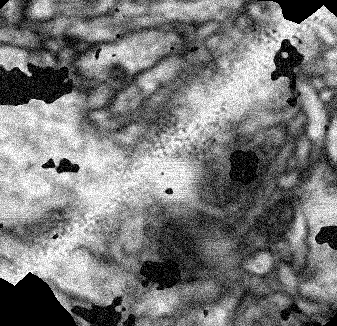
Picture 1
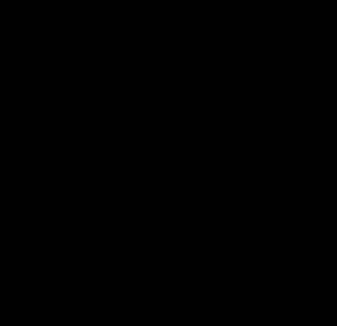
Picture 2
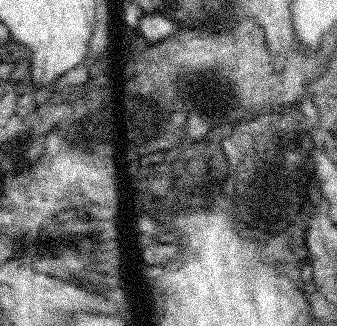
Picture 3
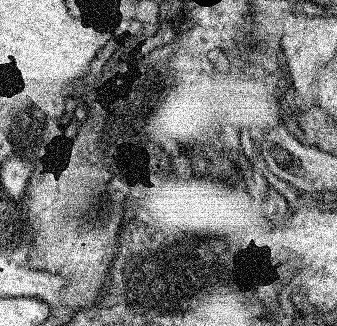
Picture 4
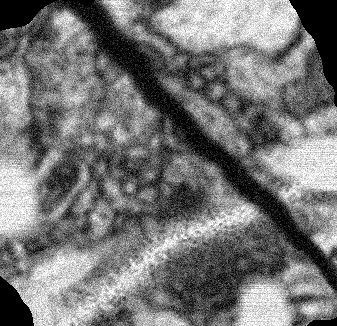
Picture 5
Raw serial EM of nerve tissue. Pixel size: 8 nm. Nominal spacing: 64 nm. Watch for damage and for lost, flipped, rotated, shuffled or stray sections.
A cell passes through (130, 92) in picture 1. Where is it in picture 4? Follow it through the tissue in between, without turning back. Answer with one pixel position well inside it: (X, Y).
(258, 185)

